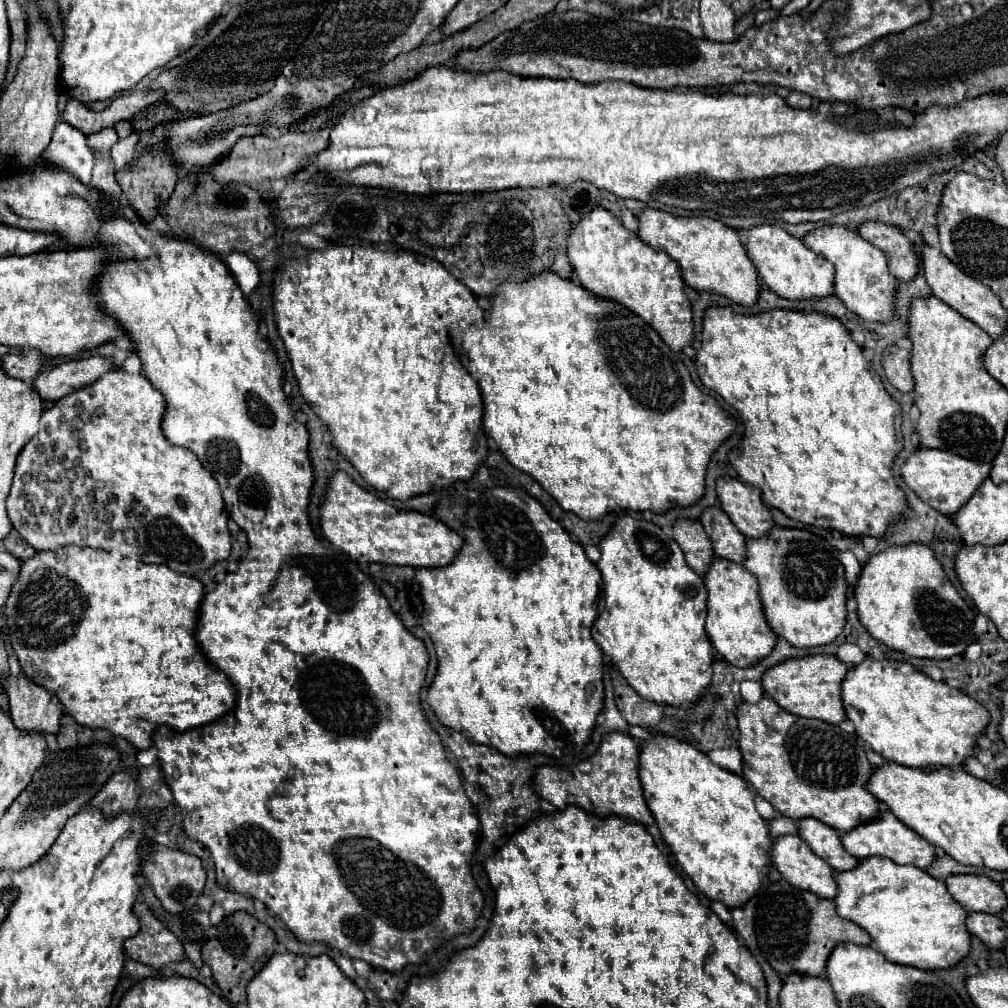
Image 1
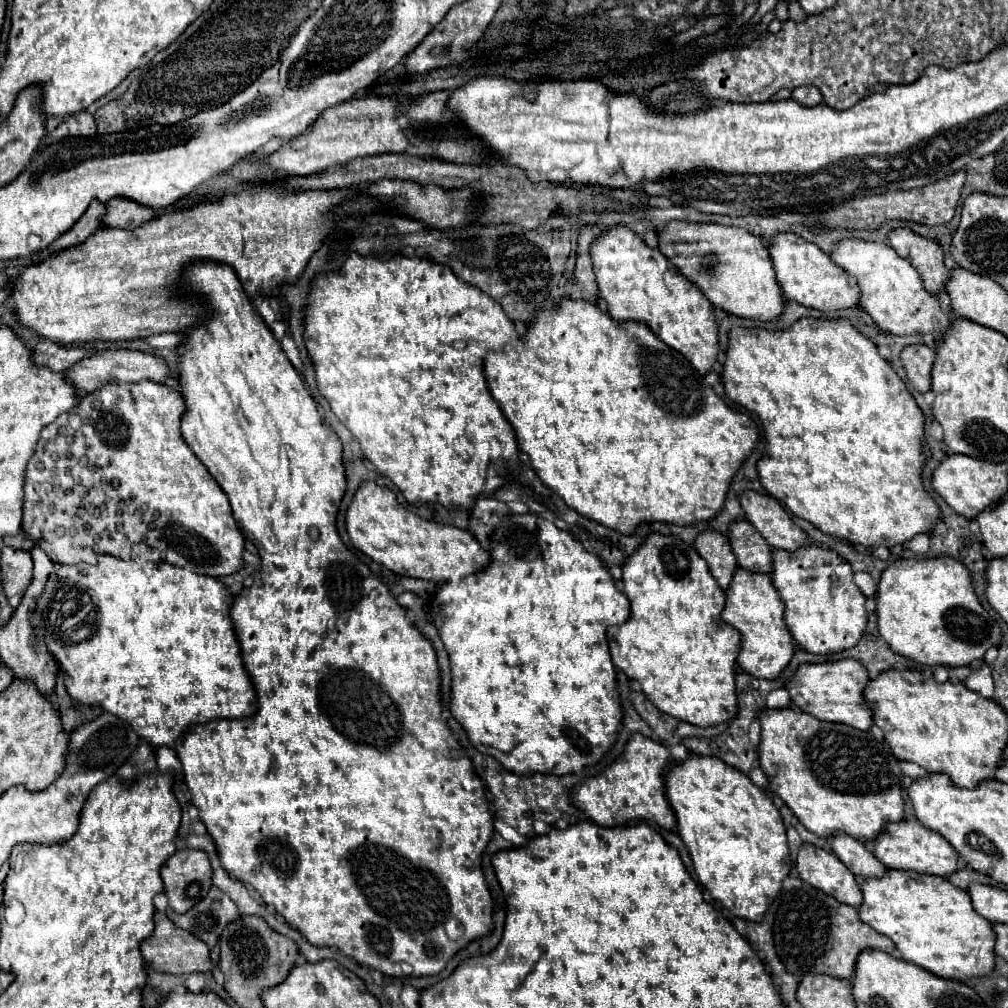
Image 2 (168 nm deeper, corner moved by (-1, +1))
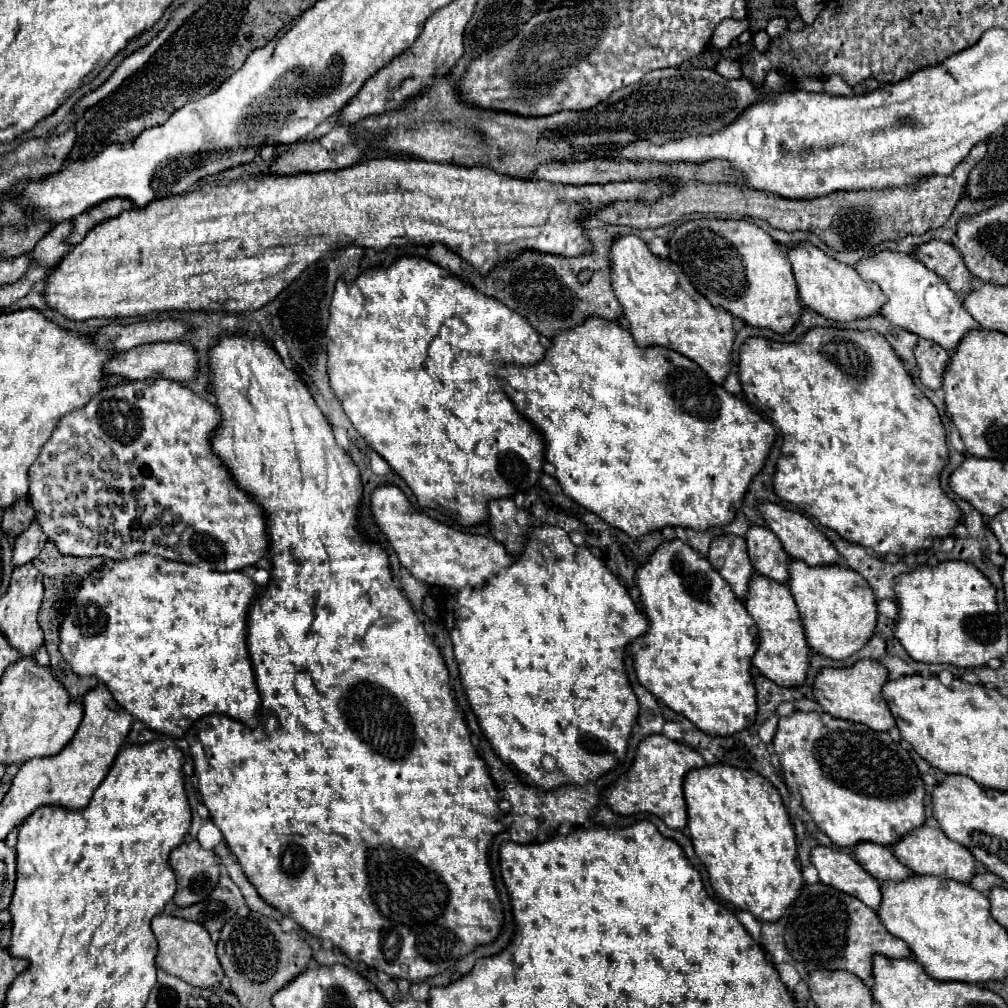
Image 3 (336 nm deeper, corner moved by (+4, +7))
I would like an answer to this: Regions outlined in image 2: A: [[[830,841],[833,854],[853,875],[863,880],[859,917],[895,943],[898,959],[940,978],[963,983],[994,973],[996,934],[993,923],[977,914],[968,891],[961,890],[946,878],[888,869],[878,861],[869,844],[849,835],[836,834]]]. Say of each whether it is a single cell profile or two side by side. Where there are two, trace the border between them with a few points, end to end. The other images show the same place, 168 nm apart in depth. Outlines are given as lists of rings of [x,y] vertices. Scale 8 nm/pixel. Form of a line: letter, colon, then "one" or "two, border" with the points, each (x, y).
A: two, border (888, 869), (882, 877), (870, 877), (863, 880)

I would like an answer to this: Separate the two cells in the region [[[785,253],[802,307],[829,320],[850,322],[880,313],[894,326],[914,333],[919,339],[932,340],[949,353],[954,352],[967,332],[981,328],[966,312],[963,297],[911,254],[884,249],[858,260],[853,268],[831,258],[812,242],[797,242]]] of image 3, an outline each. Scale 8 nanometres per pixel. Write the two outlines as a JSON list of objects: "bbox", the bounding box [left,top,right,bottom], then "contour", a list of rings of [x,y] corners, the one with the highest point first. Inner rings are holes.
[{"bbox":[785,242,886,322],"contour":[[[797,242],[792,250],[785,251],[792,267],[792,275],[802,307],[806,307],[829,320],[850,322],[879,313],[886,302],[882,289],[870,281],[863,280],[852,266],[831,258],[812,242]]]},{"bbox":[854,250,981,353],"contour":[[[880,250],[873,256],[858,260],[854,270],[863,280],[873,282],[882,289],[887,300],[880,307],[879,313],[885,320],[914,333],[919,339],[940,344],[941,348],[945,348],[949,353],[954,352],[967,332],[981,328],[966,312],[962,303],[963,297],[948,288],[945,280],[918,262],[911,254]]]}]

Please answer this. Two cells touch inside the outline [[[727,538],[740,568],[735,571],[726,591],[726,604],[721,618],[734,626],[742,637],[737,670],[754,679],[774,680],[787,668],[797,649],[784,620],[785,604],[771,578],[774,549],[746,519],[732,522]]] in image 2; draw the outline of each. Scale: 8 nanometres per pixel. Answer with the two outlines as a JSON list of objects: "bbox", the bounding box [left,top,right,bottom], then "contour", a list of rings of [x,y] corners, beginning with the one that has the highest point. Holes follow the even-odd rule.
[{"bbox":[727,520,773,574],"contour":[[[748,520],[732,522],[727,535],[740,568],[761,574],[773,572],[773,548]]]},{"bbox":[721,568,797,680],"contour":[[[739,568],[735,571],[729,589],[726,591],[726,604],[721,618],[734,626],[741,634],[741,650],[738,654],[739,672],[745,672],[754,679],[774,680],[781,672],[787,668],[793,655],[795,655],[797,645],[791,631],[787,628],[784,620],[785,604],[778,590],[773,585],[770,574],[761,574]]]}]

